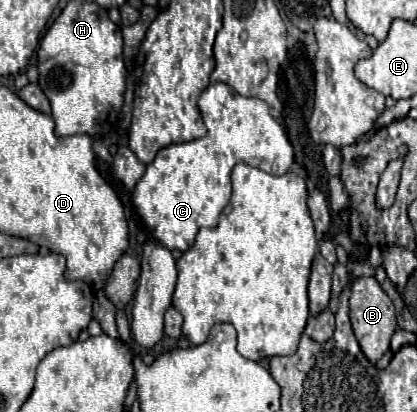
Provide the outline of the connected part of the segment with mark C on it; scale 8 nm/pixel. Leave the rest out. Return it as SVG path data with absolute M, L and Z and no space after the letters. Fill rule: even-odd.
M214 83L202 91L198 99L198 109L208 129L206 137L188 141L188 143L168 145L160 149L156 159L146 167L146 173L136 183L134 193L132 193L132 203L136 211L140 213L140 217L144 219L146 227L150 229L152 237L162 247L170 251L182 251L182 253L194 245L194 237L200 231L200 227L214 229L218 225L218 215L230 199L230 171L236 163L242 161L270 175L284 175L294 161L294 151L286 137L284 127L272 115L268 115L270 111L266 103L262 103L260 99L246 99L230 91L226 83Z

